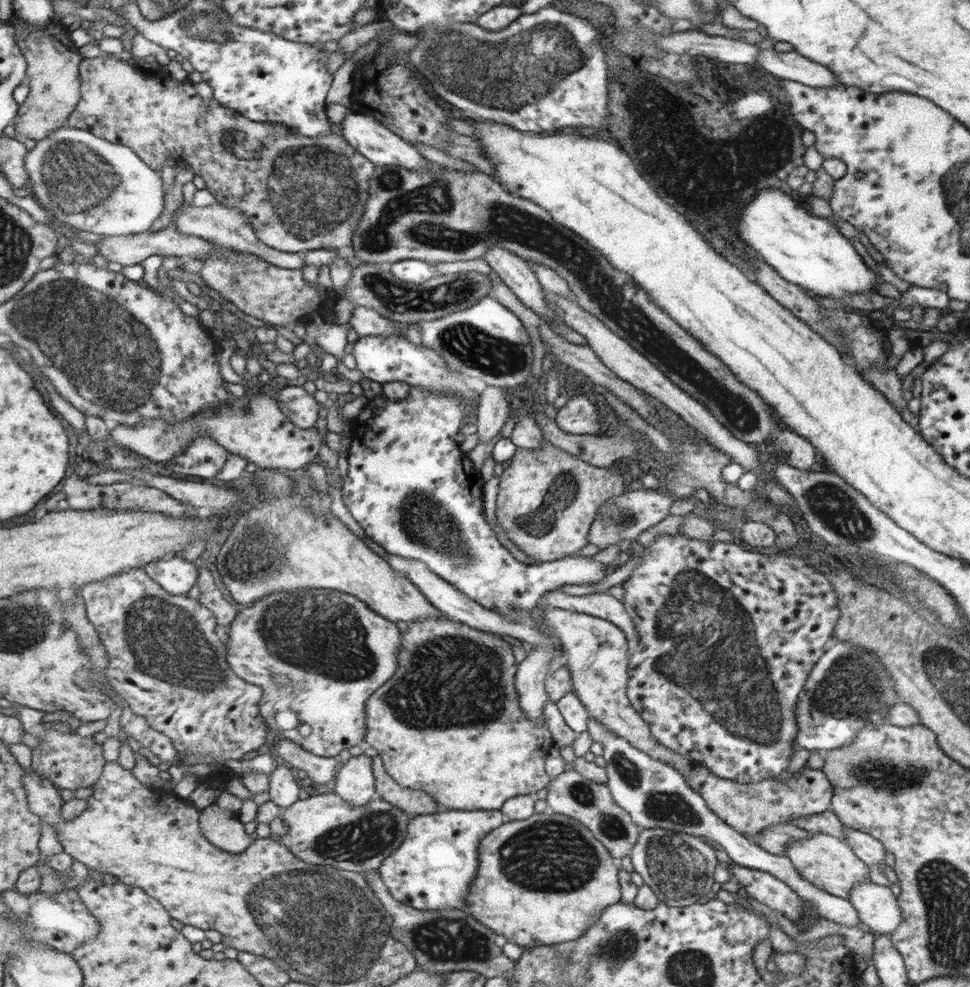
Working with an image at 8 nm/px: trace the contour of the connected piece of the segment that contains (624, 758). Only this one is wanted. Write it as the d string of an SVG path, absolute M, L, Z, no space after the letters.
M588 718L586 731L593 742L602 746L602 757L606 762L605 786L607 786L613 802L629 815L633 824L636 824L639 829L664 828L676 833L709 838L723 847L727 856L736 865L766 872L779 878L781 882L787 883L800 898L807 903L811 902L822 918L849 928L855 926L858 916L848 900L814 887L807 879L799 876L791 861L785 856L765 852L717 818L706 807L701 796L689 789L685 779L671 766L627 745L623 739L609 733L609 730L605 729L601 723L597 723L595 719Z

